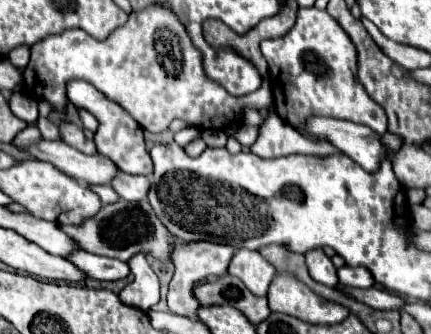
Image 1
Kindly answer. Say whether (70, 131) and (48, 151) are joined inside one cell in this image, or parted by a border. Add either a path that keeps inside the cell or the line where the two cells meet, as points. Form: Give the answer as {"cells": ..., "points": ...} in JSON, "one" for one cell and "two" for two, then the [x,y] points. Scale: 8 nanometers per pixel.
{"cells":"two","points":[[63,141],[66,142],[68,146],[71,146],[72,148],[75,148],[76,150],[83,152],[84,154],[92,155],[97,153]]}

